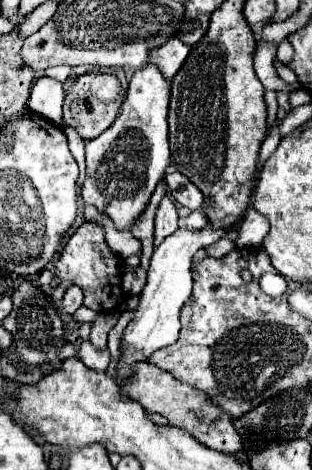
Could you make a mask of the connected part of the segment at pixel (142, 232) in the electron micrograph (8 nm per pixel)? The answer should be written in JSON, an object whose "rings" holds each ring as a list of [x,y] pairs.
{"rings":[[[161,179],[159,185],[157,185],[157,189],[153,191],[153,195],[151,195],[151,199],[149,199],[145,211],[143,211],[143,213],[137,217],[137,221],[131,225],[131,233],[133,233],[135,239],[143,241],[143,239],[153,237],[153,219],[155,219],[155,213],[157,213],[157,209],[159,209],[159,203],[161,203],[165,191],[167,191],[167,187],[165,187],[165,183],[163,183],[163,179]]]}

